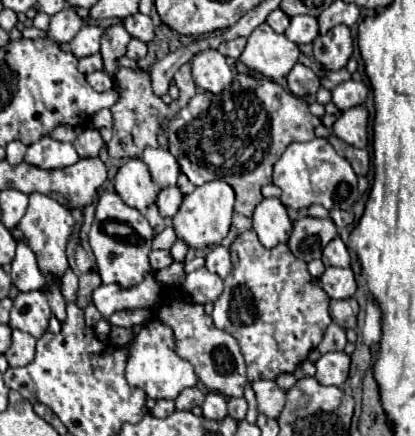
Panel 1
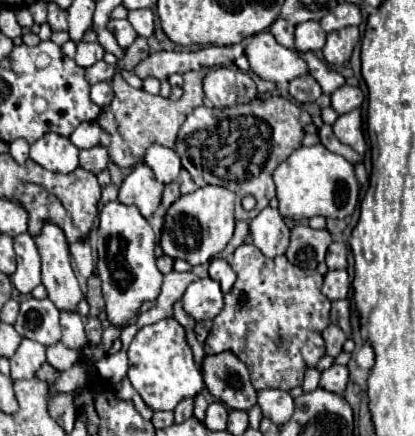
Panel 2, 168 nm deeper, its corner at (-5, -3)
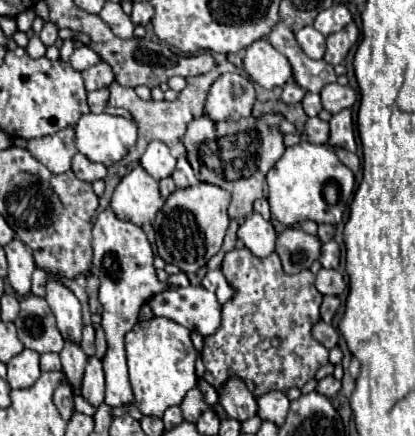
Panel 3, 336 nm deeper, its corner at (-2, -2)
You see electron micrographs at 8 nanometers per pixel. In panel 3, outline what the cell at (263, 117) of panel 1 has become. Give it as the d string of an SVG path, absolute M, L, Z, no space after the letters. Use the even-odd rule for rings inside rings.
M202 114L190 122L182 140L186 146L186 158L200 182L216 184L230 192L232 202L228 216L232 220L250 216L254 200L268 196L266 174L286 150L284 134L278 130L282 120L282 114L262 114L258 120L248 116L240 118L238 122L214 122Z

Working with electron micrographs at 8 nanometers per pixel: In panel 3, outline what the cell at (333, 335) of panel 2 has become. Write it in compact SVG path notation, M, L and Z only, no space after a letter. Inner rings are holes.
M318 322L314 328L312 328L312 336L320 342L320 344L324 344L328 350L330 348L334 348L336 344L338 344L338 332L336 332L336 328L332 326L332 324L326 324L326 322Z

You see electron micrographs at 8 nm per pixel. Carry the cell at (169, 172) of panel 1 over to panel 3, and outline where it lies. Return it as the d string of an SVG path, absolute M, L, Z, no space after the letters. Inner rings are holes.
M150 142L140 158L140 164L152 178L162 180L172 174L176 166L176 158L170 154L170 148L164 142Z

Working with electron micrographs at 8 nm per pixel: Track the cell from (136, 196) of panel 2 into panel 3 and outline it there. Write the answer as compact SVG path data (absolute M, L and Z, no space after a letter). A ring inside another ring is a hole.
M142 166L126 174L112 194L112 210L120 220L130 220L138 226L154 220L164 200L154 180Z

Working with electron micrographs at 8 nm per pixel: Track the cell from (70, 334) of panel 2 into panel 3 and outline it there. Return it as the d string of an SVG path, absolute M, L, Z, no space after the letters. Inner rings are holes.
M66 340L64 342L64 348L60 352L60 358L62 358L62 368L64 368L64 374L68 376L68 382L74 390L74 394L80 392L80 382L82 382L82 376L84 376L84 366L86 366L86 354L84 350L80 348L80 344L72 342L72 340Z

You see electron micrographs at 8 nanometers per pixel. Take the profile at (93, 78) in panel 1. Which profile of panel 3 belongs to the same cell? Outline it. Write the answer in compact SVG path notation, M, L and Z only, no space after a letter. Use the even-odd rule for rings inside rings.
M108 88L88 92L88 104L90 104L92 114L102 114L106 104L108 104Z

